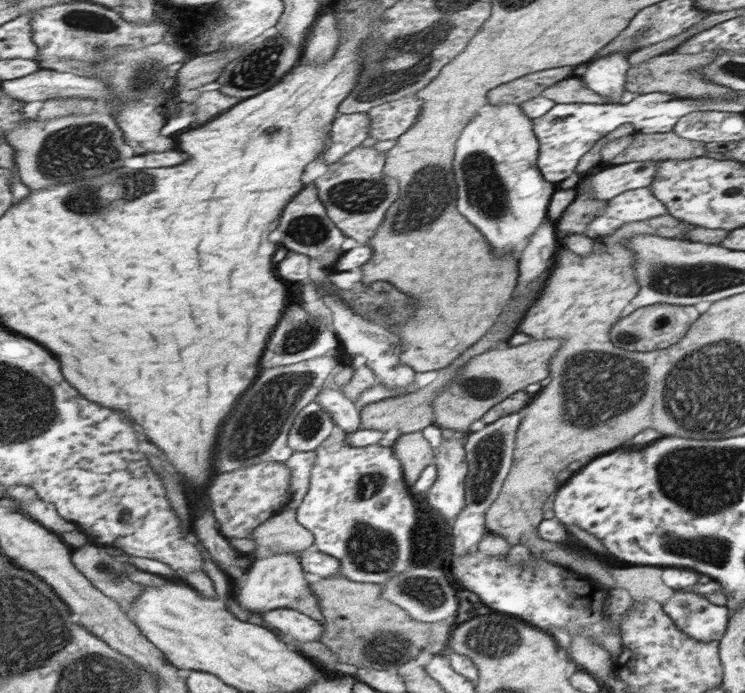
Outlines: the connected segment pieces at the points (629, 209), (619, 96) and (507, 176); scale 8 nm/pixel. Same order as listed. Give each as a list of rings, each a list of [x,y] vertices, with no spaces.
[[[649,187],[627,190],[606,203],[599,216],[587,227],[585,236],[596,239],[614,234],[624,224],[649,220],[664,213],[668,213],[667,207]]]
[[[616,50],[609,56],[600,55],[587,63],[585,74],[586,87],[594,90],[608,104],[616,104],[626,100],[626,74],[631,67],[627,58],[632,50]]]
[[[508,102],[494,106],[488,103],[460,133],[455,156],[456,184],[460,186],[460,214],[464,214],[468,222],[476,222],[476,228],[484,234],[486,242],[490,242],[496,258],[502,258],[518,248],[518,252],[522,252],[530,244],[528,236],[532,236],[544,223],[542,218],[546,218],[550,198],[554,196],[554,186],[546,182],[538,167],[539,139],[532,119],[518,104]]]

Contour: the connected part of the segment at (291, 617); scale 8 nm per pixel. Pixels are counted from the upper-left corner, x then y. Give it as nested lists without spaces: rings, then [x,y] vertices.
[[[281,608],[265,613],[264,619],[283,634],[301,642],[314,642],[322,638],[323,622],[318,622],[310,615],[296,609]]]

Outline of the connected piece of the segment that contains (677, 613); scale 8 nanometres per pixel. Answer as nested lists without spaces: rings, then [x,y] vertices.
[[[688,589],[672,592],[662,605],[683,634],[694,640],[719,641],[728,628],[728,608],[712,604],[704,596],[688,592]]]

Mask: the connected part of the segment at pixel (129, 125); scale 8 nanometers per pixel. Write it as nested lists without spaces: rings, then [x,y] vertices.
[[[126,101],[118,110],[118,119],[129,140],[136,140],[147,152],[168,152],[176,146],[170,136],[162,136],[166,116],[154,104]]]

